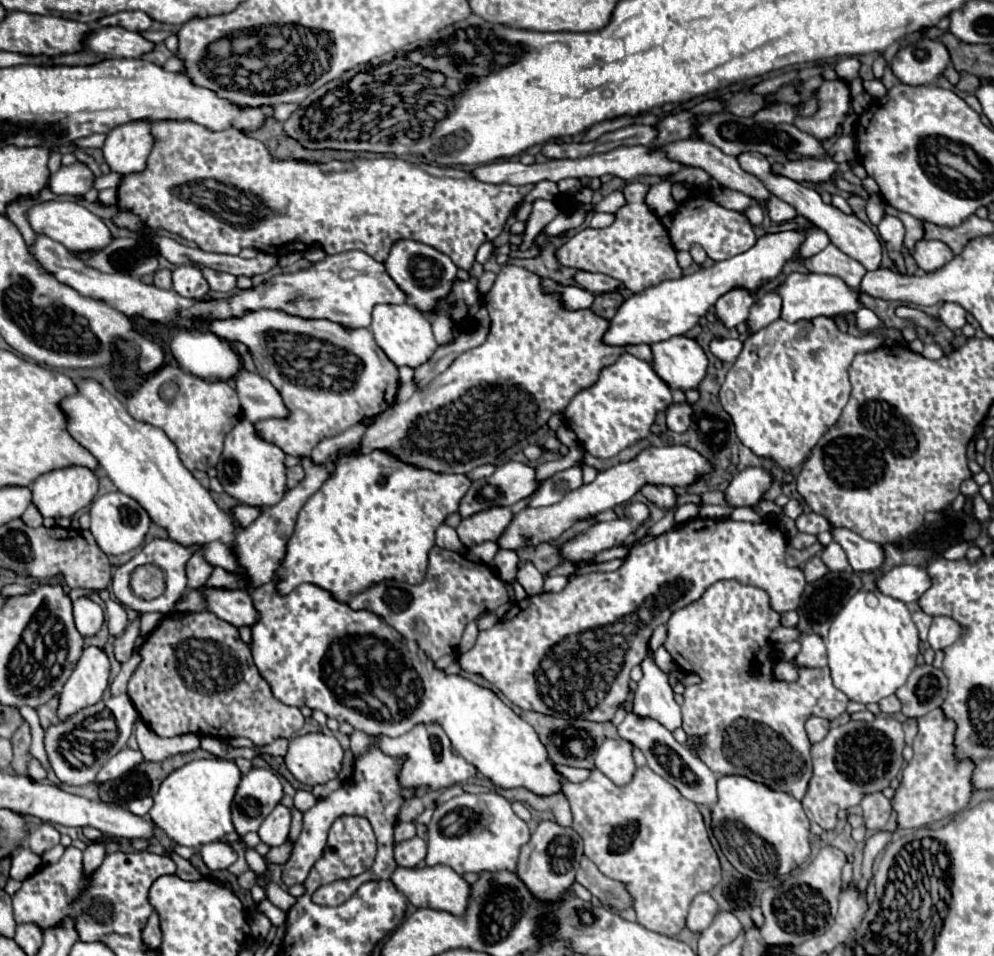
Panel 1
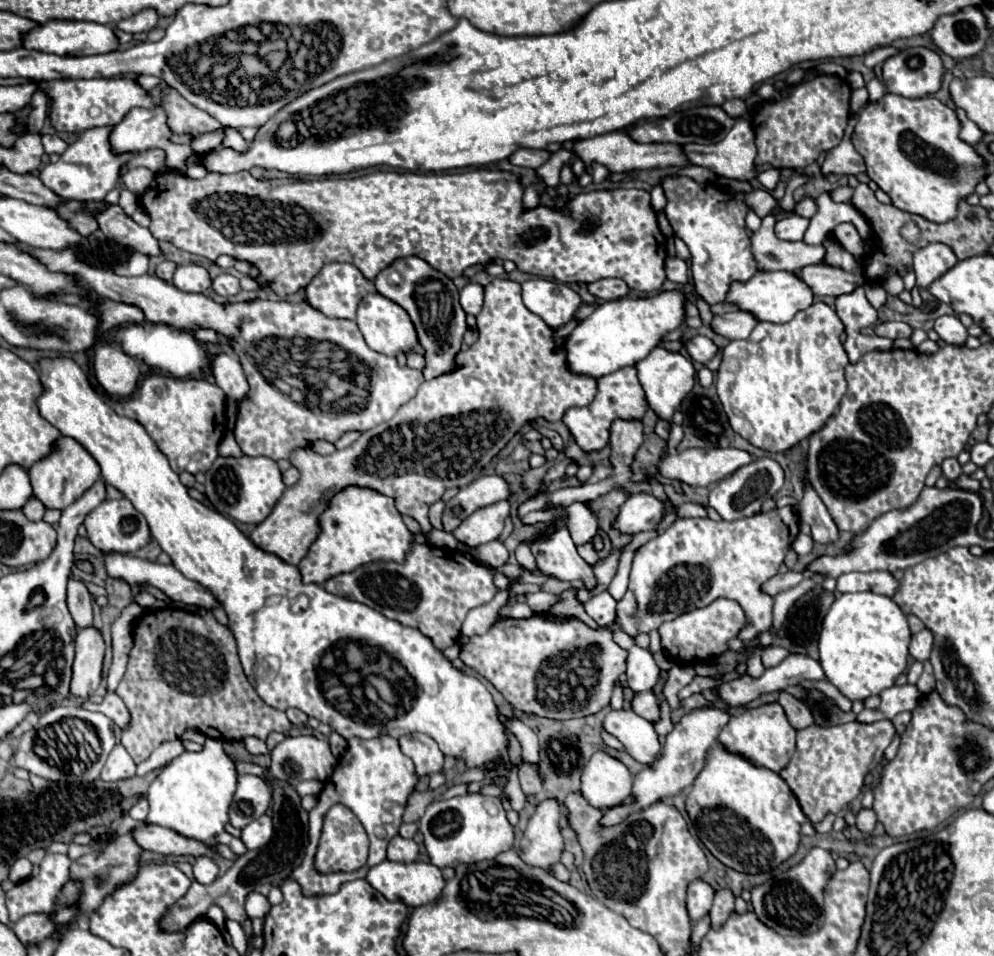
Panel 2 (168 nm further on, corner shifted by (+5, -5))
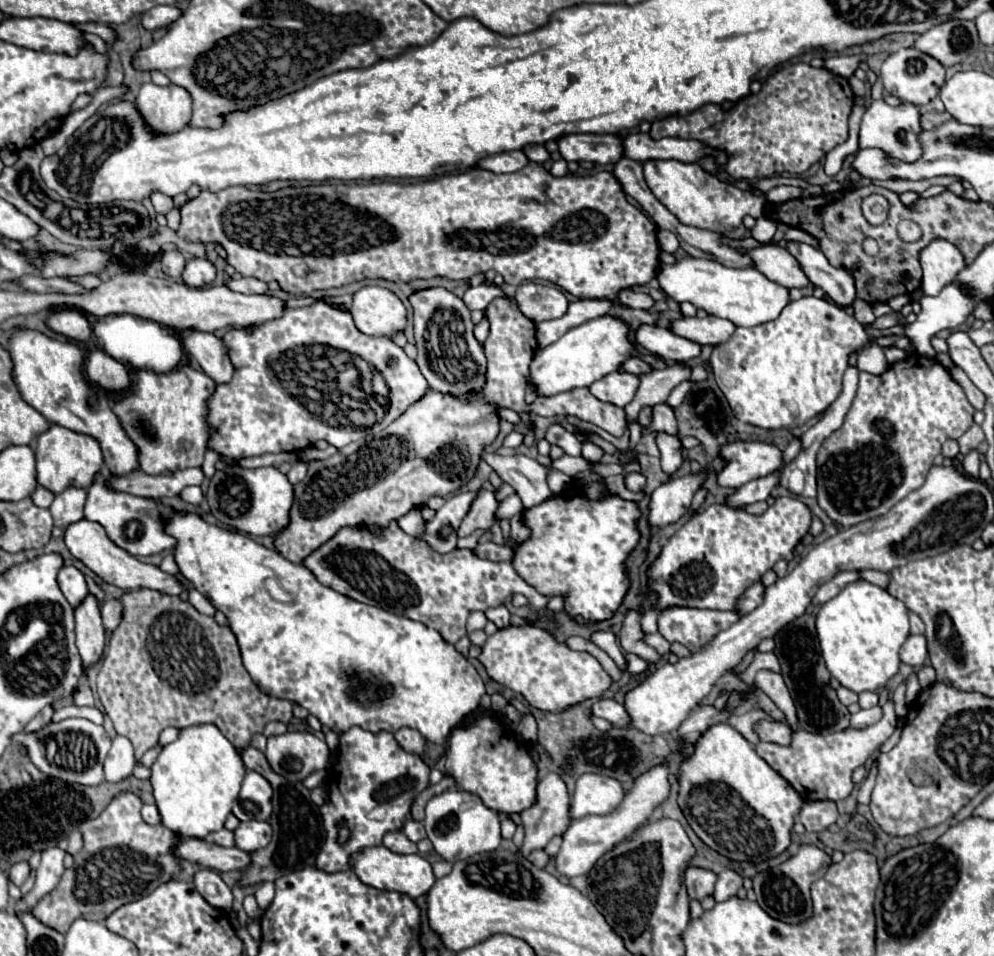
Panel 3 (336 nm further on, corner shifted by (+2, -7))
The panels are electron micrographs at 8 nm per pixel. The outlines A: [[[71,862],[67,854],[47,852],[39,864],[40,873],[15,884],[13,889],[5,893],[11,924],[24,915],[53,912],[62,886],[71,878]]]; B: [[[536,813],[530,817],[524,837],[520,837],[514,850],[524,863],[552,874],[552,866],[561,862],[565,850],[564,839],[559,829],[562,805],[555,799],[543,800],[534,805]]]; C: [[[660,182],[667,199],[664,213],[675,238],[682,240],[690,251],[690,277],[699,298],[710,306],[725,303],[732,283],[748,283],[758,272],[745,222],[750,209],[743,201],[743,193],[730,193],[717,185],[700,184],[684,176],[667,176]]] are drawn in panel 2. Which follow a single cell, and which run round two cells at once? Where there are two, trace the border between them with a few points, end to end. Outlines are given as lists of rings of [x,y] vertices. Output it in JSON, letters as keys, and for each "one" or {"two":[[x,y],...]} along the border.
{"A":"one","B":"one","C":"one"}

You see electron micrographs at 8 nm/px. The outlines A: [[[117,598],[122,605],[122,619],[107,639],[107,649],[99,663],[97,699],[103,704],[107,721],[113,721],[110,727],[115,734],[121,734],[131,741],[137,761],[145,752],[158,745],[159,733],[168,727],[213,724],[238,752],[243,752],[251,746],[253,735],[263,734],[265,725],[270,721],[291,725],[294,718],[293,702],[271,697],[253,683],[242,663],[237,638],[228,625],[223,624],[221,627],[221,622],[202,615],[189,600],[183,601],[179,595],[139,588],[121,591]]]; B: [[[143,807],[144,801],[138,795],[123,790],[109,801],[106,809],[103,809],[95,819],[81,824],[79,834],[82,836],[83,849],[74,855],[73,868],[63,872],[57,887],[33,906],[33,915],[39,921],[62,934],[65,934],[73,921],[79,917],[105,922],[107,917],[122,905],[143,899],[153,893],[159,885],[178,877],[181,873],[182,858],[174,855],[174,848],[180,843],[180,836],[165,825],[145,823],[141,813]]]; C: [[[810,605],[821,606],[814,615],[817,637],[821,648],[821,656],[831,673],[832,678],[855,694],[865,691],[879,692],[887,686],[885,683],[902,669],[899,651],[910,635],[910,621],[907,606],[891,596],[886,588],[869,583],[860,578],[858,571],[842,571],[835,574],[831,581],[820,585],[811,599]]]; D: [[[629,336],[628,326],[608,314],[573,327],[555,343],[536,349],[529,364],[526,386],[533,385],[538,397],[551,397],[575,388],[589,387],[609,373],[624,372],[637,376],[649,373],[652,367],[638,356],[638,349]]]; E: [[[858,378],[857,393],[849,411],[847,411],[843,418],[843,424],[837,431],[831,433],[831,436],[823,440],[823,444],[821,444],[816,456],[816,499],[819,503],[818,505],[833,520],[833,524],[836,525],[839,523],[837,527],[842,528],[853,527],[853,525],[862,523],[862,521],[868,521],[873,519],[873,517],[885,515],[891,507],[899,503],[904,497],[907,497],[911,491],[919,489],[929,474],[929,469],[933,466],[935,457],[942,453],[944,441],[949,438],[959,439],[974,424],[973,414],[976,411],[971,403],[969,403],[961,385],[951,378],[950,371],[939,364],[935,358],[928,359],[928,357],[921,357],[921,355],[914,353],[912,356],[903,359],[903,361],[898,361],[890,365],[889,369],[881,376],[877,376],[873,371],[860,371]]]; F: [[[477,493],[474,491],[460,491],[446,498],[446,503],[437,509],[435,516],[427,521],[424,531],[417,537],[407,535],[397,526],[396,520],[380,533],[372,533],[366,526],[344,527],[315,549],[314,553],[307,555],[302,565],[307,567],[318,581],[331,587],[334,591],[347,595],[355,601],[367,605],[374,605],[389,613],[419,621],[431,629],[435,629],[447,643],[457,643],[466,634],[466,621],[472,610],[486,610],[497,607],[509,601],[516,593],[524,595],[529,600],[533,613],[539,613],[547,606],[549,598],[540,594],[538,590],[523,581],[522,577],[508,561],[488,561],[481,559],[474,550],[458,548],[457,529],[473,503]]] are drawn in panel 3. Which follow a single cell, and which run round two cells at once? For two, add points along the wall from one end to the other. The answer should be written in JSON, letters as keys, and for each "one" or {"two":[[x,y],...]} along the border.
{"A":"one","B":"one","C":{"two":[[860,578],[847,582],[833,596],[820,605]]},"D":{"two":[[637,356],[628,356],[617,367],[616,371]]},"E":"one","F":{"two":[[416,537],[437,552],[445,553],[455,547],[457,548]]}}

